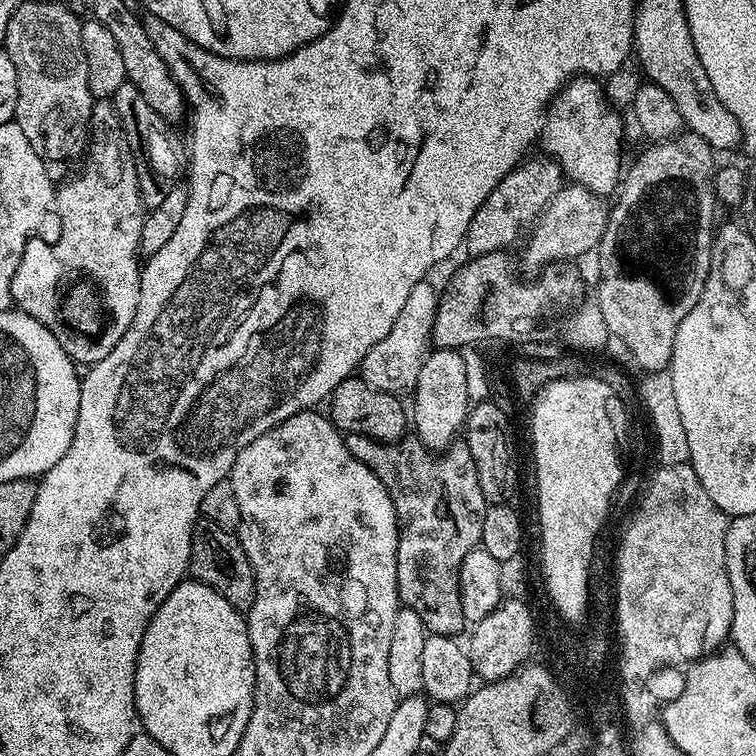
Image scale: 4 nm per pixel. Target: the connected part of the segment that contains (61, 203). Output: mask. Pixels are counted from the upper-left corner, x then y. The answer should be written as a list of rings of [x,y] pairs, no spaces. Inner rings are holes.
[[[111,99],[99,101],[98,119],[90,128],[90,156],[91,152],[92,165],[69,184],[56,188],[60,237],[51,242],[37,239],[29,242],[12,279],[13,305],[42,322],[42,326],[58,338],[68,357],[80,366],[91,366],[106,358],[106,354],[118,346],[130,322],[134,322],[142,271],[140,235],[146,215],[144,203],[140,200],[136,167],[128,153],[124,131],[120,129],[120,119]]]

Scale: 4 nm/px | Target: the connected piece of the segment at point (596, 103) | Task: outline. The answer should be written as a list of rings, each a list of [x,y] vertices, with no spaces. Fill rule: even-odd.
[[[578,76],[552,97],[538,137],[539,147],[544,147],[543,155],[555,160],[571,183],[581,184],[605,198],[617,191],[622,180],[620,151],[624,148],[624,124],[615,111],[619,112],[610,103],[599,79]]]

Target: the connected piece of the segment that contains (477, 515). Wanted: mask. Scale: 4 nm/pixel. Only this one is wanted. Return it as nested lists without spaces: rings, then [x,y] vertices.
[[[357,432],[344,436],[350,454],[378,477],[394,502],[400,531],[396,581],[401,605],[414,610],[431,635],[459,637],[466,627],[460,598],[460,567],[470,550],[481,547],[486,501],[467,444],[453,442],[443,454],[437,454],[425,448],[419,439],[408,439],[381,442]]]

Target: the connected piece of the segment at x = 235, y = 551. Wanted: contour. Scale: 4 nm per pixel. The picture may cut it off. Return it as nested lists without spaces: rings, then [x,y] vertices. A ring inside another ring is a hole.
[[[199,519],[192,531],[192,549],[188,571],[191,579],[200,580],[206,586],[218,590],[230,606],[234,606],[247,614],[252,609],[256,593],[256,575],[250,566],[250,558],[246,558],[246,550],[242,550],[239,535],[229,529],[218,526],[206,519]]]

